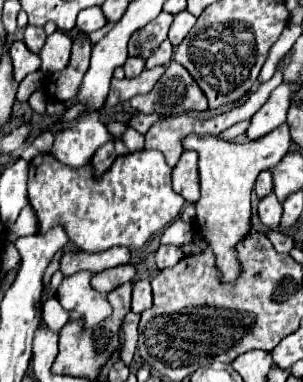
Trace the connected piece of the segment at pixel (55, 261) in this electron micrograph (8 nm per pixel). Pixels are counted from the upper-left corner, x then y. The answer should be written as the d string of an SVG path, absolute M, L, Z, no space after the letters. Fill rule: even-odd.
M63 250L57 252L57 254L51 258L51 264L47 266L47 272L45 272L45 276L43 276L43 300L41 300L41 306L49 300L49 294L47 294L47 290L49 290L49 280L51 280L51 276L53 276L53 272L59 270L59 260L61 260L61 256L63 256Z

